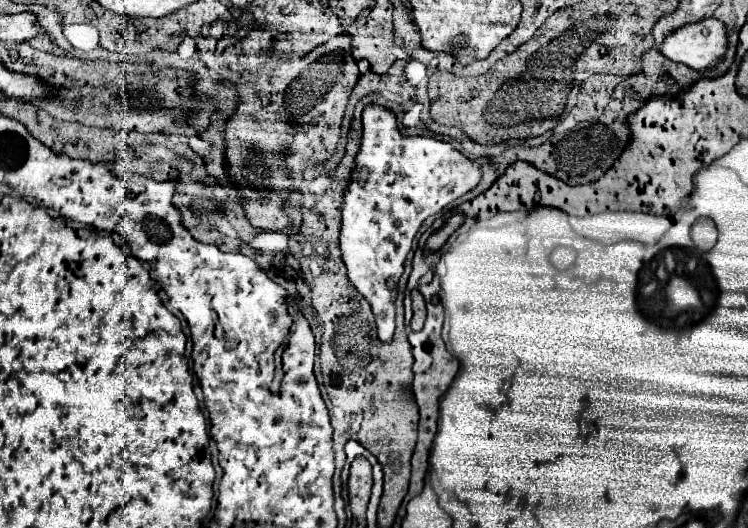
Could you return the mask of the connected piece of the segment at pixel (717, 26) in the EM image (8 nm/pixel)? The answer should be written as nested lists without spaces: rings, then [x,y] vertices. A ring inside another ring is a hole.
[[[704,19],[700,23],[680,27],[662,43],[662,53],[696,71],[714,69],[726,55],[728,33],[718,19]]]

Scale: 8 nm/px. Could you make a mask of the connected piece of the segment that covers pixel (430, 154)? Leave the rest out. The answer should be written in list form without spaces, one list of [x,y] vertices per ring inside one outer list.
[[[378,105],[366,107],[362,115],[362,123],[364,123],[364,135],[362,135],[360,153],[356,157],[356,169],[352,179],[354,183],[350,183],[344,193],[340,245],[342,245],[342,259],[348,267],[348,279],[372,305],[378,325],[378,337],[384,343],[388,343],[392,341],[394,335],[396,281],[402,275],[404,259],[412,247],[416,231],[430,215],[442,211],[450,201],[474,189],[480,183],[482,175],[480,169],[462,153],[458,153],[450,143],[432,137],[402,137],[398,133],[394,113],[386,111],[384,107]]]

